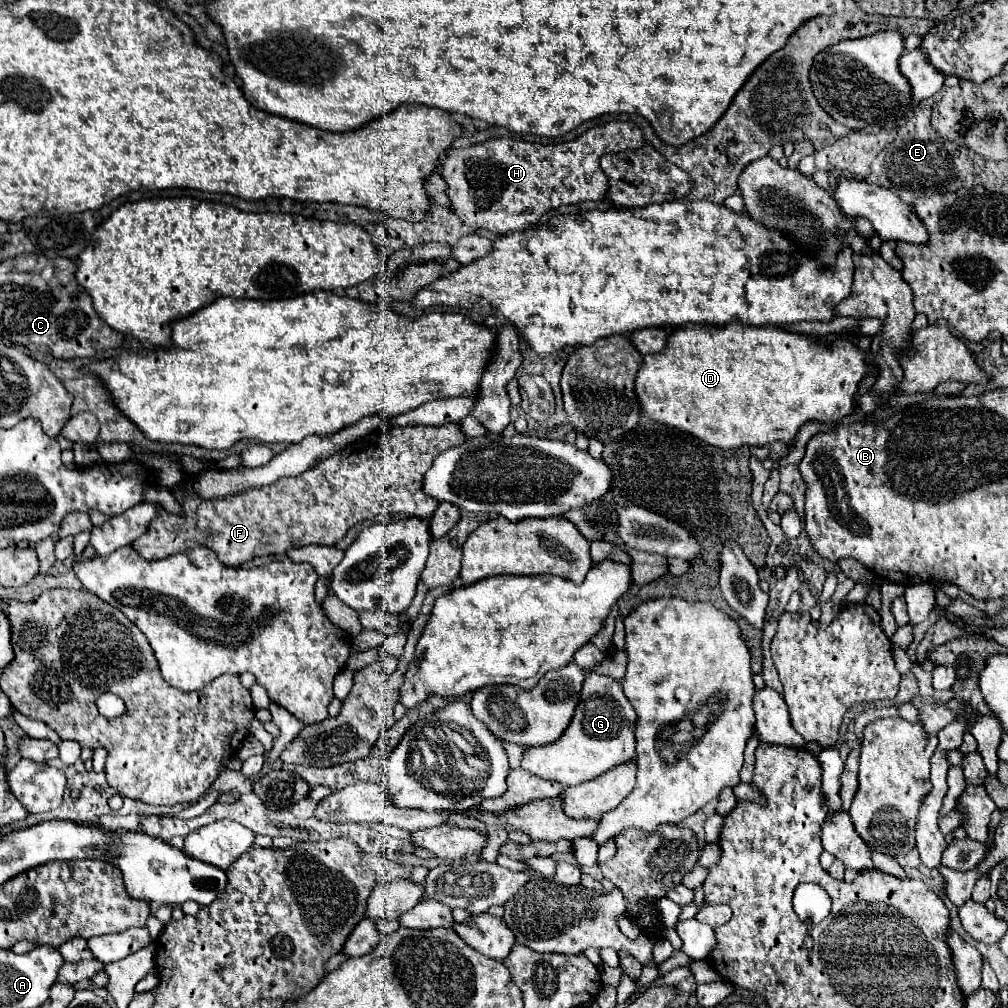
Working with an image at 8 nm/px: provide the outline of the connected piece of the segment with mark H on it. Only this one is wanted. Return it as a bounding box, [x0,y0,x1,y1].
[442,122,642,234]

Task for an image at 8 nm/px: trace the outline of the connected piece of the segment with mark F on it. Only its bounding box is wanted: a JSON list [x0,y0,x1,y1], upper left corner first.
[132,424,466,566]

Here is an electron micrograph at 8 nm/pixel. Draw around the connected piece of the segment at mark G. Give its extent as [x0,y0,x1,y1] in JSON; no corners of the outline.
[522,674,636,786]

